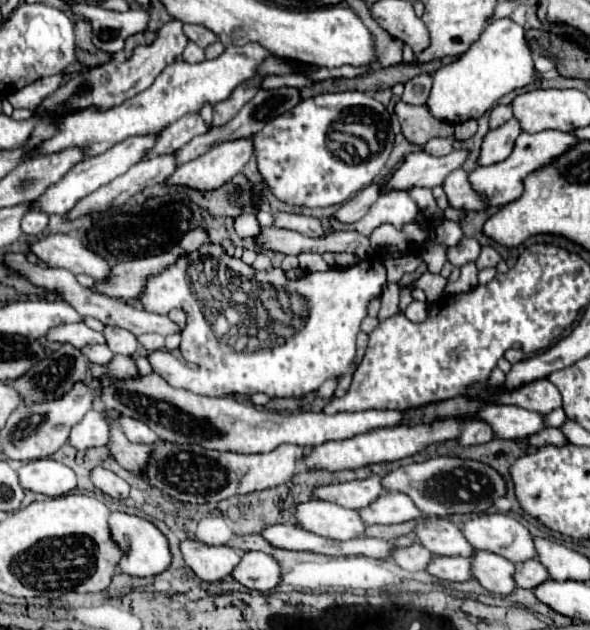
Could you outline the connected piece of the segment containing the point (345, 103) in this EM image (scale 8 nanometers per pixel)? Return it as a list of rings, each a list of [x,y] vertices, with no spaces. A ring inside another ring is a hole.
[[[357,90],[335,92],[335,94],[327,92],[301,100],[295,108],[269,120],[261,132],[253,134],[253,154],[257,158],[259,172],[275,198],[279,198],[289,206],[325,208],[325,206],[343,204],[349,198],[353,198],[359,190],[373,184],[373,180],[383,170],[393,150],[393,138],[395,134],[391,130],[391,114],[371,94]],[[353,124],[365,124],[365,126],[375,124],[375,136],[371,136],[371,144],[361,134],[351,130],[355,128]]]

